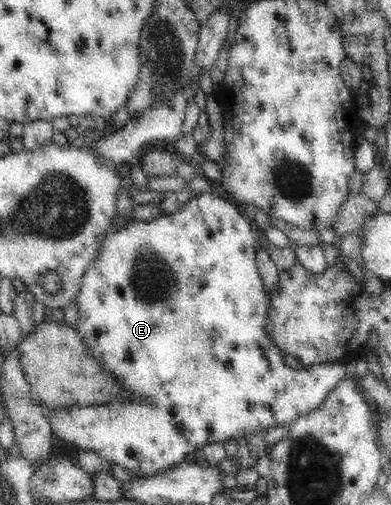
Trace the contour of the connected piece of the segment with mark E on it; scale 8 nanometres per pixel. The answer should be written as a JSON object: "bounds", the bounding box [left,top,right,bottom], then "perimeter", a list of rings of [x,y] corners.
{"bounds":[46,192,347,475],"perimeter":[[[210,192],[193,195],[175,214],[161,215],[149,222],[143,222],[143,220],[131,222],[130,220],[123,228],[109,233],[105,238],[105,246],[101,248],[101,256],[97,257],[97,264],[85,274],[81,284],[76,298],[78,319],[74,327],[81,339],[89,345],[93,355],[103,356],[104,366],[107,366],[116,378],[120,378],[124,386],[127,386],[129,390],[135,390],[136,394],[147,395],[148,398],[152,398],[152,402],[147,405],[141,405],[141,401],[133,401],[100,407],[73,407],[67,413],[49,410],[46,416],[50,420],[55,436],[59,440],[74,443],[83,451],[96,452],[104,461],[128,468],[133,472],[152,475],[183,464],[197,448],[205,448],[227,440],[238,440],[251,433],[264,433],[266,428],[292,422],[321,406],[327,394],[335,388],[335,384],[347,377],[346,362],[315,365],[311,369],[305,367],[293,369],[285,364],[281,350],[266,333],[266,302],[269,299],[269,293],[265,290],[257,269],[257,261],[255,261],[259,244],[256,238],[253,238],[253,229],[250,222],[246,220],[243,209],[229,203],[220,194]]]}

